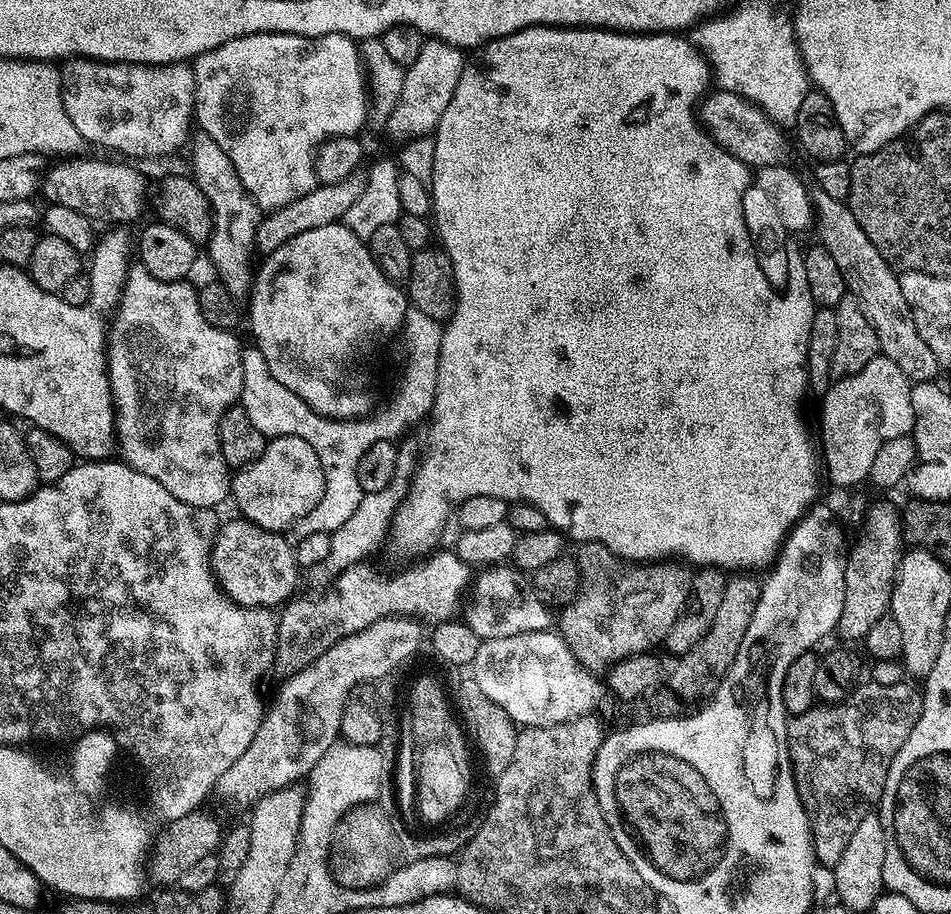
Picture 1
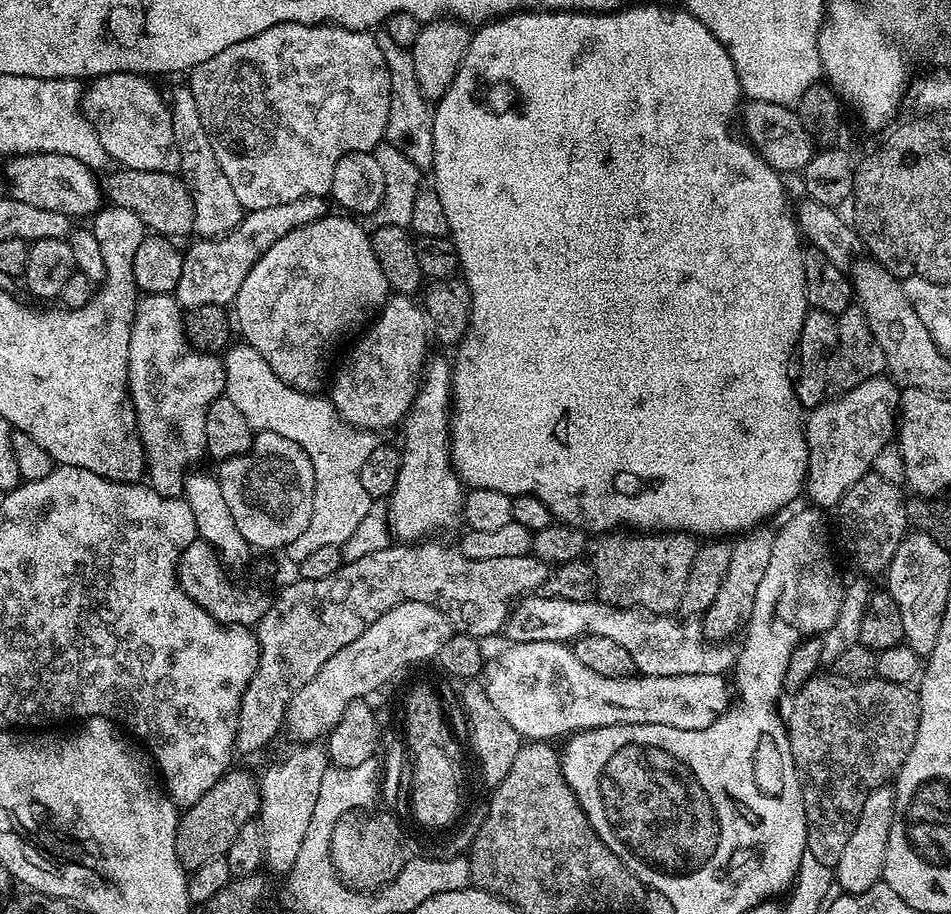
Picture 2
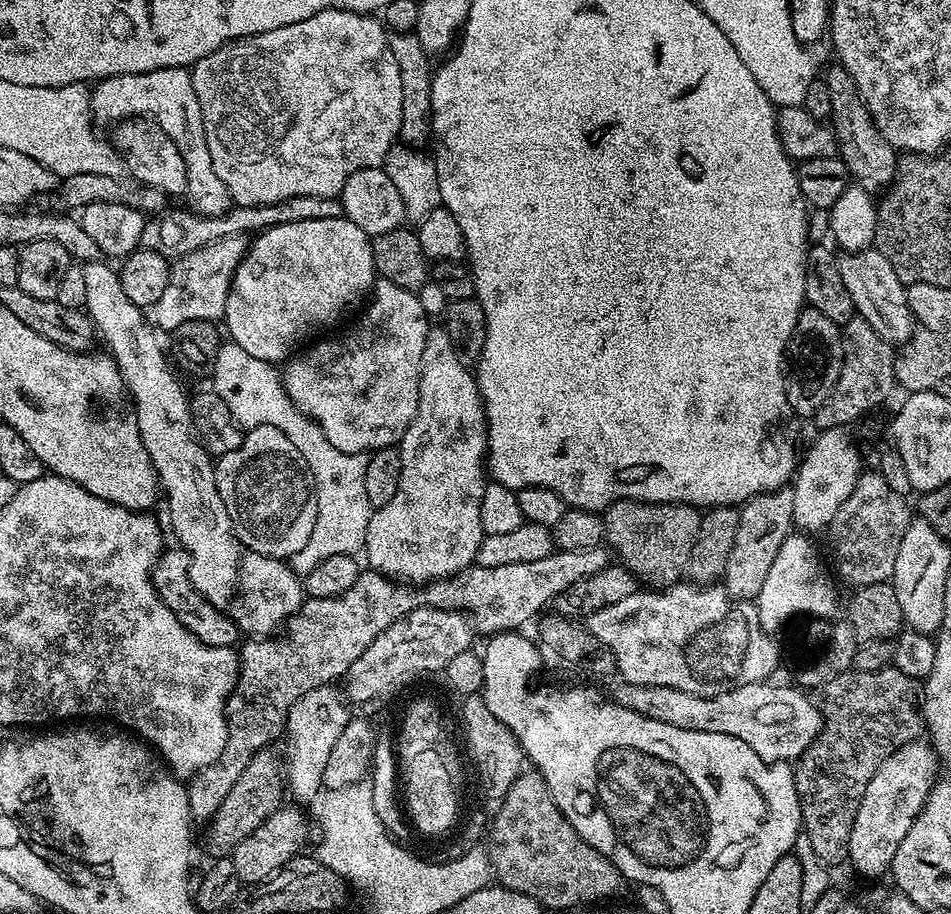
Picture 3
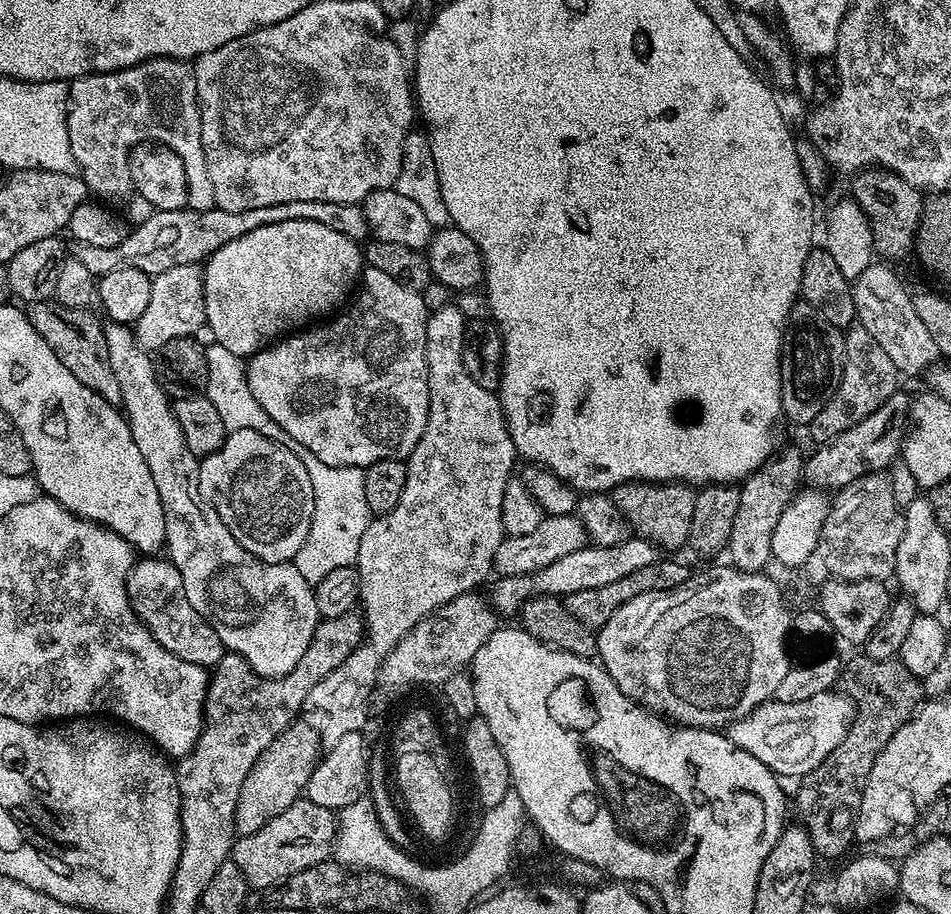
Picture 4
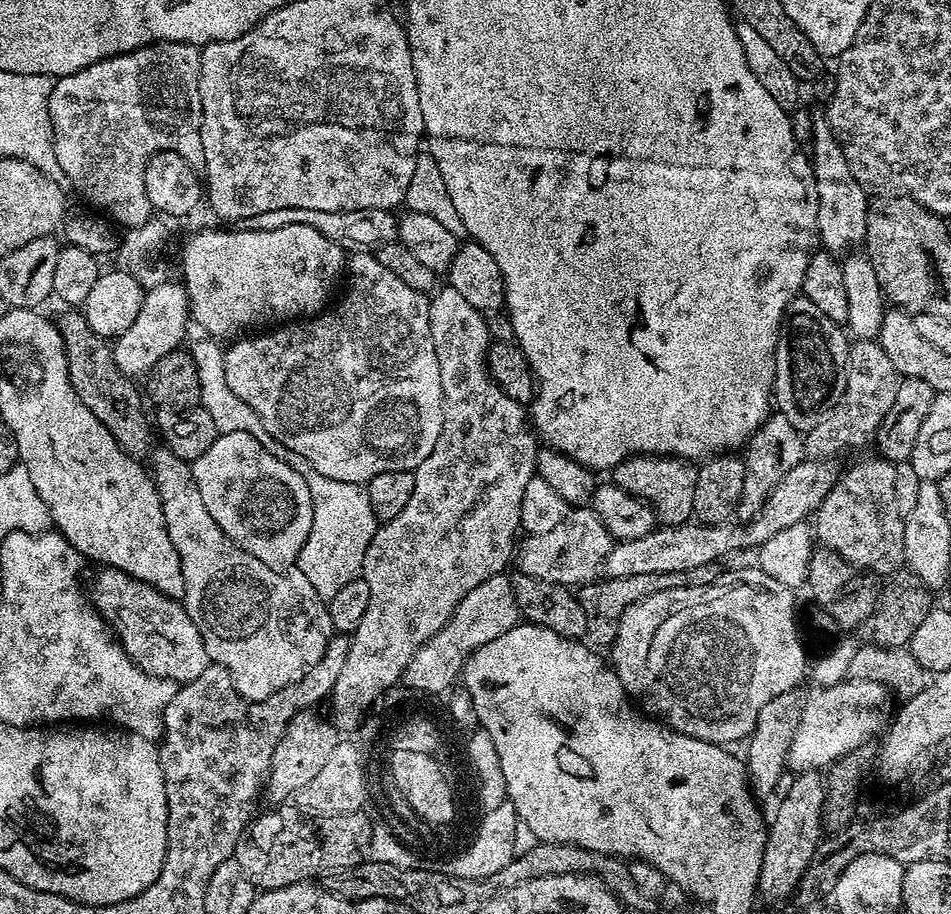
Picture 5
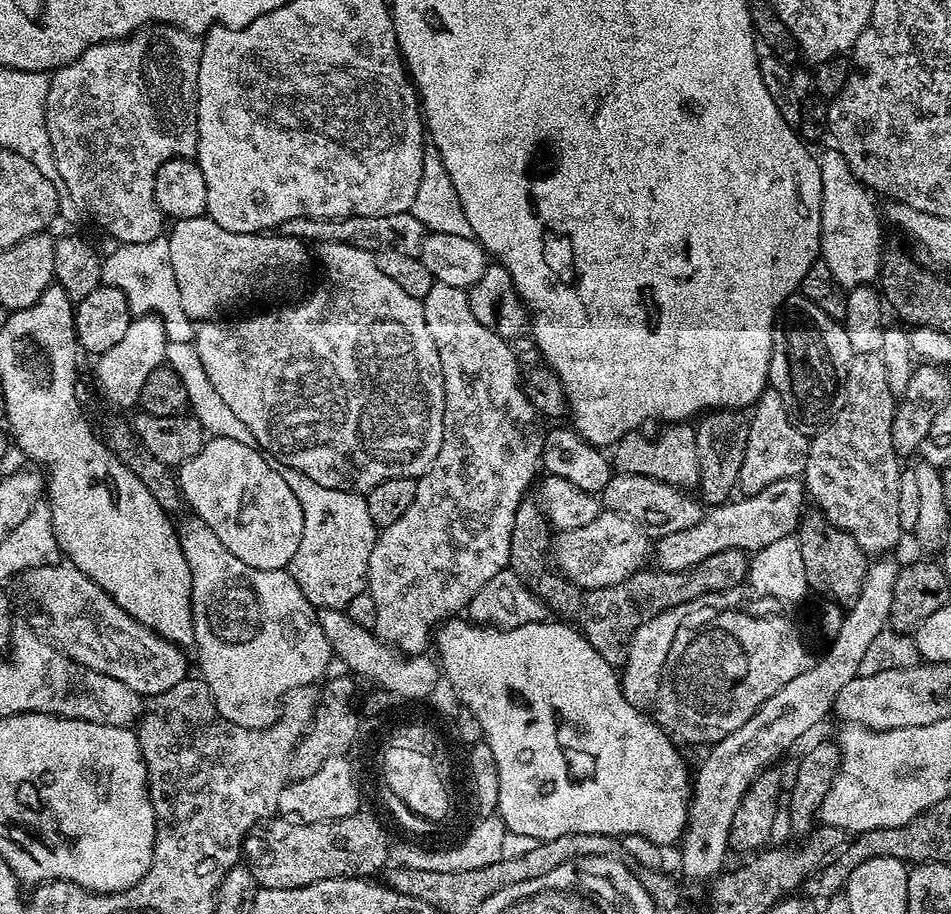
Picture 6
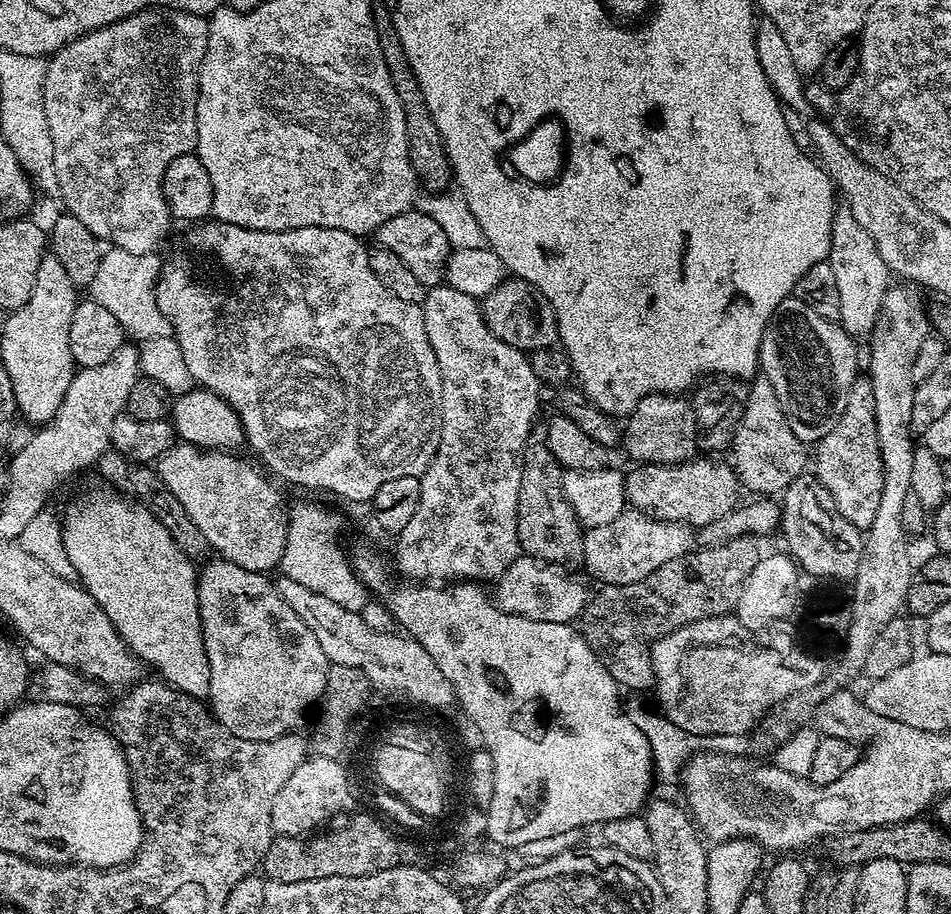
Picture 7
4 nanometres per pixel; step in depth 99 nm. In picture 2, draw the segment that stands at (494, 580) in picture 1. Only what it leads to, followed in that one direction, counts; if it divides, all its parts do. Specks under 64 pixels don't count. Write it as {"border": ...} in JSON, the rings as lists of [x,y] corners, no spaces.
{"border":[[[533,594],[524,597],[513,607],[512,615],[508,617],[508,621],[504,623],[502,629],[503,635],[508,635],[507,638],[511,643],[521,644],[522,642],[575,642],[582,636],[601,636],[602,638],[611,638],[612,641],[618,642],[618,646],[623,646],[626,654],[630,654],[632,659],[633,669],[641,676],[681,676],[682,674],[728,674],[733,671],[736,663],[737,653],[728,649],[729,645],[724,642],[710,642],[704,637],[704,630],[701,621],[696,618],[677,618],[672,614],[649,614],[643,610],[634,608],[617,608],[615,604],[605,604],[599,599],[593,598],[586,602],[566,602],[566,598],[554,598],[547,594]]]}

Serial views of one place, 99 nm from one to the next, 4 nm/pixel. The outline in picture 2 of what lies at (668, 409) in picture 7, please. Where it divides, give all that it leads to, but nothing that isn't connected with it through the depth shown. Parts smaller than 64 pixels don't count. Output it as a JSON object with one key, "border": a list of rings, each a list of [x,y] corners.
{"border":[[[616,530],[611,534],[597,535],[586,552],[596,575],[597,593],[603,603],[649,614],[672,614],[682,602],[697,547],[697,537],[687,532],[652,530],[641,534],[636,530]]]}

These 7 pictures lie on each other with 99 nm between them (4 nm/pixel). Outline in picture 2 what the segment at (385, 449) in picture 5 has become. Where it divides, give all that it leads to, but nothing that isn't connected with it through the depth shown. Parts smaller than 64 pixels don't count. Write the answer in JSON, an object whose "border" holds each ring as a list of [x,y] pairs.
{"border":[[[408,294],[389,295],[375,319],[363,329],[364,337],[349,350],[336,377],[335,372],[331,377],[332,404],[353,428],[383,433],[383,428],[397,427],[412,408],[430,343],[429,319],[424,308],[412,300]]]}

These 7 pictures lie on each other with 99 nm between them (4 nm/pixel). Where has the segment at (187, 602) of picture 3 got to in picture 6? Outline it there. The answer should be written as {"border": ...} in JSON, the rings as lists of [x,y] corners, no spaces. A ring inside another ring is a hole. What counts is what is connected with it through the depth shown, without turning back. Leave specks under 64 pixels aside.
{"border":[[[61,562],[59,564],[45,564],[36,566],[27,573],[28,592],[34,599],[40,600],[40,608],[48,615],[52,623],[51,639],[55,641],[61,652],[75,664],[94,670],[98,674],[106,674],[134,690],[141,698],[151,698],[178,686],[188,675],[188,660],[185,649],[179,644],[171,644],[168,640],[154,632],[149,632],[142,624],[137,624],[132,617],[126,616],[124,611],[110,602],[106,590],[98,586],[82,570],[74,565]],[[108,628],[112,631],[112,645],[108,648]]]}

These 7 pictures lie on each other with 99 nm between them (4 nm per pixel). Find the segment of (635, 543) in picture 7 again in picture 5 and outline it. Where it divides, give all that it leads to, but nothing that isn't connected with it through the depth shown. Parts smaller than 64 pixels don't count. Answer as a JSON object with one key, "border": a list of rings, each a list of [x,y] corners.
{"border":[[[574,508],[566,514],[566,518],[562,518],[562,522],[558,522],[558,526],[549,531],[525,535],[515,549],[514,564],[522,574],[542,582],[565,586],[590,584],[601,575],[613,543],[611,534],[606,526],[602,526],[593,508]]]}

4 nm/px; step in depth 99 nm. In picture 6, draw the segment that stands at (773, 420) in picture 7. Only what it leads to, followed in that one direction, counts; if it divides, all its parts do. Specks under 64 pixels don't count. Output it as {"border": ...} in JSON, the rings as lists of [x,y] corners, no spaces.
{"border":[[[771,386],[765,388],[751,412],[746,450],[742,458],[742,474],[738,485],[739,491],[745,496],[753,496],[758,494],[758,490],[766,490],[770,482],[789,479],[790,474],[803,473],[808,457],[809,437],[801,431],[794,417],[789,414],[788,407],[782,402],[782,394],[778,394],[778,390]]]}

